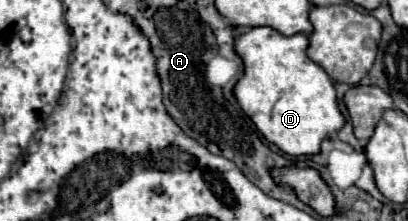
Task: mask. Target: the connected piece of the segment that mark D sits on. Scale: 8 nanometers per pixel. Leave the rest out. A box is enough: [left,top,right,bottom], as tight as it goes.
[234,27,346,157]

